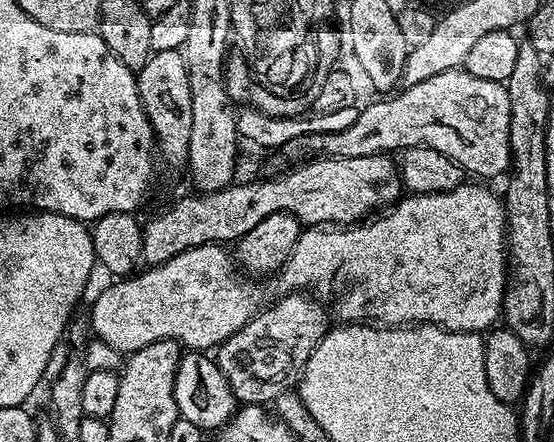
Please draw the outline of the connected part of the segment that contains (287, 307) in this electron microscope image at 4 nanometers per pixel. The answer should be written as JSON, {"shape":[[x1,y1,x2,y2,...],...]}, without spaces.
{"shape":[[291,291,272,309,264,308,241,331,218,346,217,364,229,383,236,402,244,406,266,406,298,382,309,355,329,331,327,313,314,296,303,291]]}

